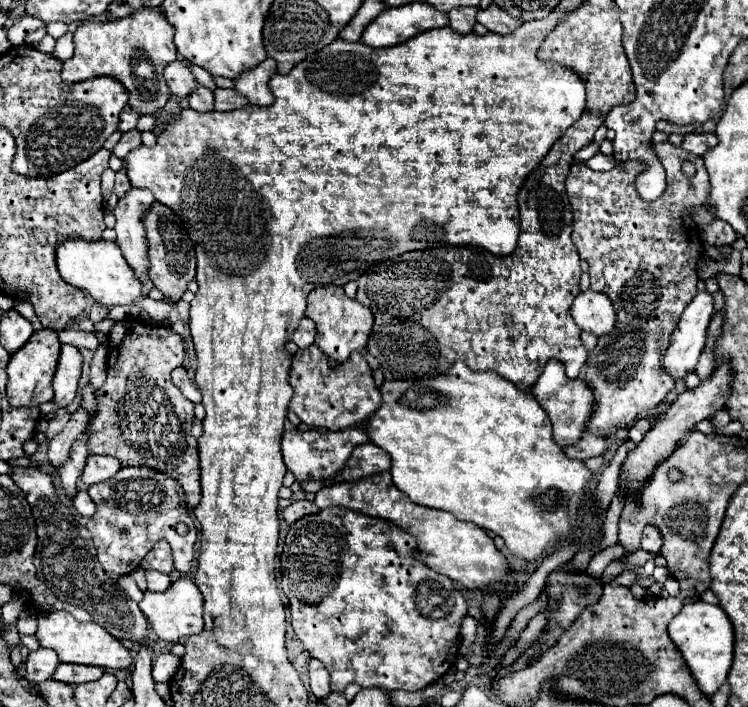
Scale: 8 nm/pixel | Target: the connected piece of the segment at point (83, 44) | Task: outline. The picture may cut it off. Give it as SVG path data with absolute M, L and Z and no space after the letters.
M144 8L136 16L114 22L86 22L74 32L74 56L62 66L62 80L76 84L96 76L116 78L128 92L128 106L140 116L158 116L170 98L170 88L162 70L178 58L174 28L158 8Z

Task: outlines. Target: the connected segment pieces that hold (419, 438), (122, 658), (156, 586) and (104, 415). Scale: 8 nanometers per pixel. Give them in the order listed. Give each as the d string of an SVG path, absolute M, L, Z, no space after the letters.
M456 362L456 364L452 364L452 368L446 374L436 376L436 378L386 380L380 386L380 394L382 394L380 408L376 410L376 414L366 418L362 424L368 428L366 432L368 432L370 442L374 442L376 446L380 446L382 450L388 452L388 456L392 460L390 474L392 474L394 486L400 488L402 492L406 492L414 504L420 504L420 506L426 506L426 508L434 508L434 510L446 510L446 512L454 514L458 520L474 522L482 530L494 532L494 534L504 538L506 548L514 556L530 560L530 562L538 560L542 556L542 552L546 552L546 548L554 548L558 544L558 540L564 540L564 538L572 540L574 528L580 524L578 520L580 520L580 514L582 514L582 506L588 508L584 486L590 480L592 472L584 466L584 462L566 458L564 450L552 440L552 424L550 424L546 412L540 408L540 404L536 402L536 398L532 398L530 392L518 390L512 382L500 378L494 372L472 372L464 362Z
M50 612L38 616L38 632L36 638L42 648L56 650L60 662L66 664L86 664L86 666L100 666L100 668L112 668L112 670L124 670L130 668L132 656L130 652L104 628L100 628L94 622L78 622L68 612Z
M148 570L146 572L146 578L148 578L148 590L152 590L152 592L164 592L172 584L170 576L168 574L162 574L162 572Z
M122 320L110 330L108 344L108 378L102 388L98 388L100 412L92 420L92 440L88 442L90 454L114 456L128 466L148 466L168 476L174 476L188 498L188 506L194 508L202 498L200 488L200 462L198 462L198 444L190 434L194 422L194 404L184 398L184 394L172 384L170 372L184 362L184 344L182 338L172 328L154 328L142 326L136 320Z

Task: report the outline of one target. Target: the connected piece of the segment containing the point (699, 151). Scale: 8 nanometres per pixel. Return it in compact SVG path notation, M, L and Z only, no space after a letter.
M686 134L684 136L684 144L682 148L694 156L704 156L704 152L708 150L708 144L706 144L706 136L704 134Z

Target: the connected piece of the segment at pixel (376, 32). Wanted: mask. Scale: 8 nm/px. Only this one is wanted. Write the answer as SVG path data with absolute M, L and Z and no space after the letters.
M408 4L408 8L382 10L362 32L360 42L372 48L388 48L414 38L420 32L448 26L448 16L428 8L428 4Z

